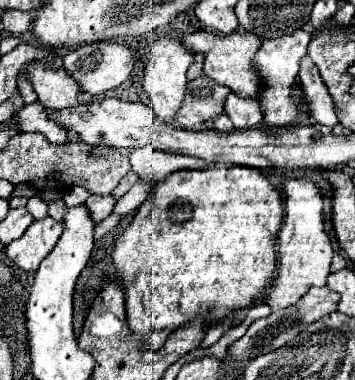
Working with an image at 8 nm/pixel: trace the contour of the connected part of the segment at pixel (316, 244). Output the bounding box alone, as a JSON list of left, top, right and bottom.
[265,177,333,309]

